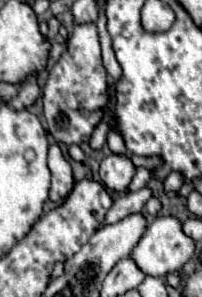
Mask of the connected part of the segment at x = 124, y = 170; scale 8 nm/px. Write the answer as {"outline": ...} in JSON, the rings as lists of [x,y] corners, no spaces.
{"outline":[[[111,153],[101,161],[99,175],[107,189],[111,189],[113,193],[123,193],[123,191],[127,191],[131,179],[135,175],[135,165],[131,163],[131,159],[127,155]]]}

